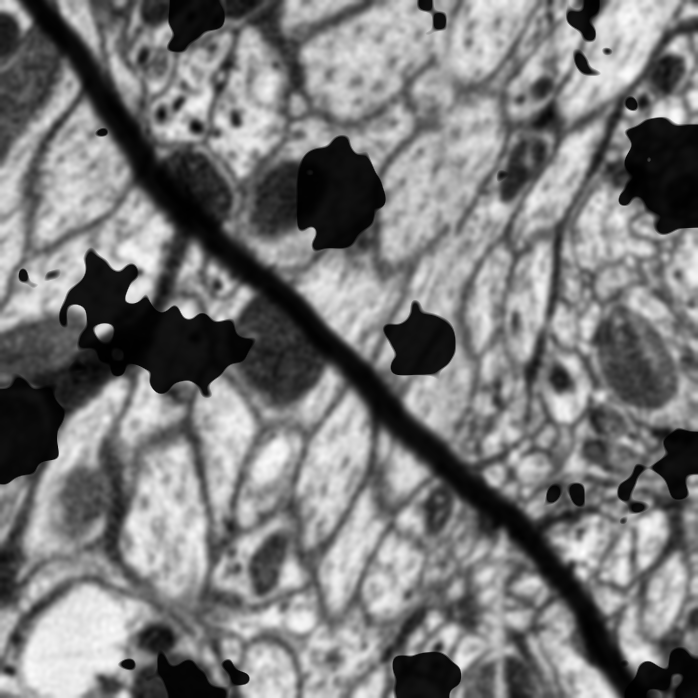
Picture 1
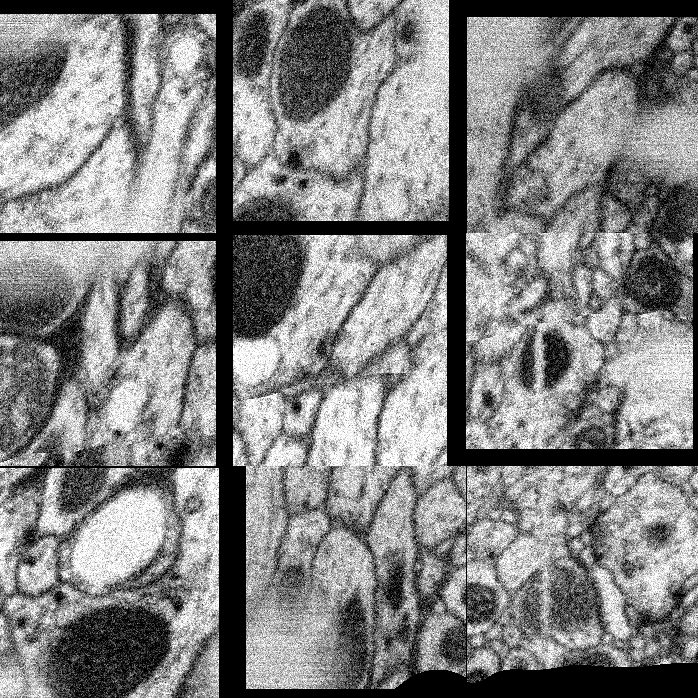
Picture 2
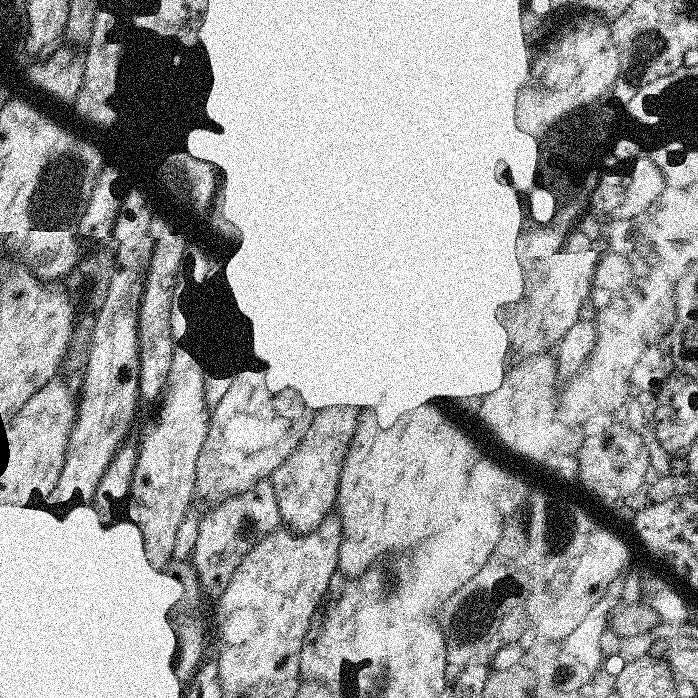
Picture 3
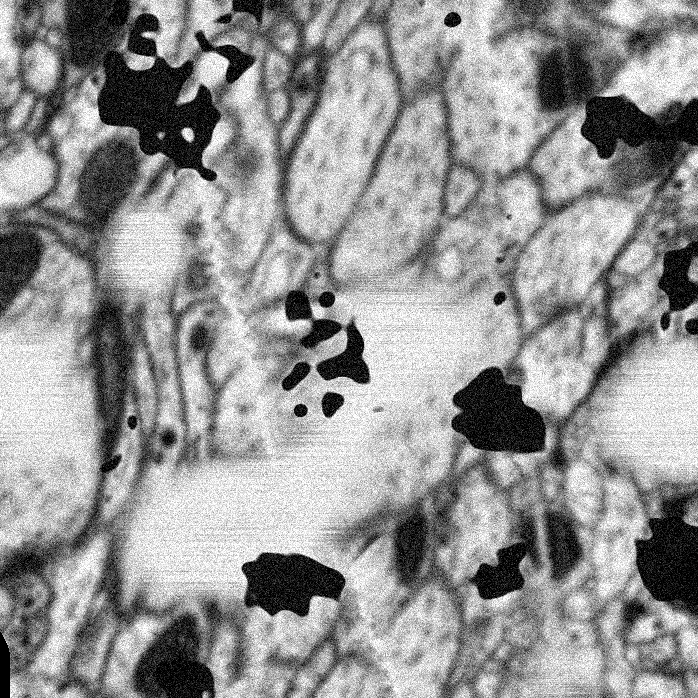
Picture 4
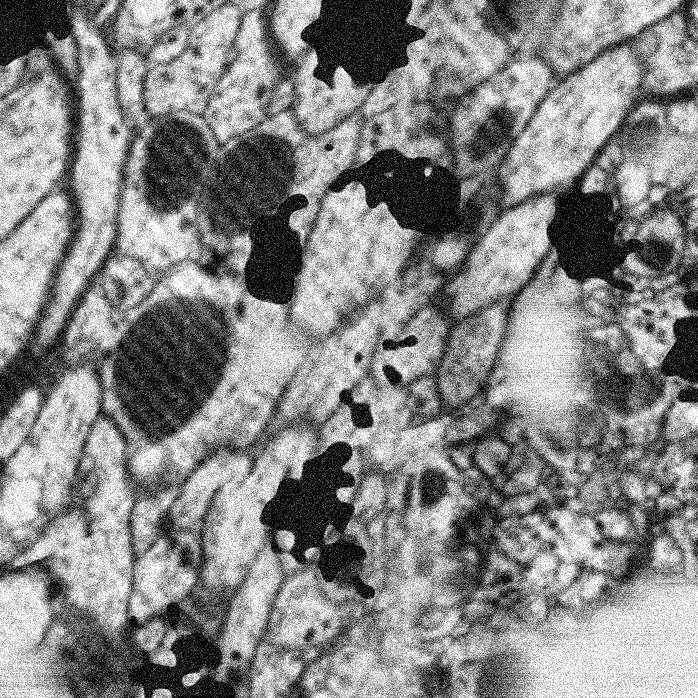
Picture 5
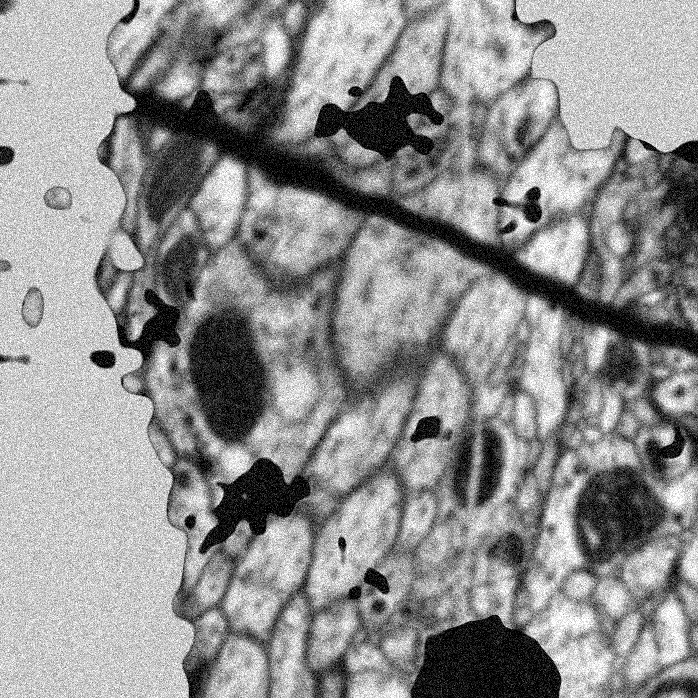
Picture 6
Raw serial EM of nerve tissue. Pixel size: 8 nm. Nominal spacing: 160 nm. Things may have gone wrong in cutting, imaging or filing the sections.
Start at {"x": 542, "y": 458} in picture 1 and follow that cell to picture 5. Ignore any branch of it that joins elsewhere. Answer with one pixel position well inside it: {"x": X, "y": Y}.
{"x": 492, "y": 455}

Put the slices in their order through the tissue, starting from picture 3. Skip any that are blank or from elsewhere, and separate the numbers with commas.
3, 4, 6, 2, 5, 1

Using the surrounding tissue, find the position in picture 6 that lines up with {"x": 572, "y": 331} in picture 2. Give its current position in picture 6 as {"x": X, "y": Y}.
{"x": 507, "y": 422}

